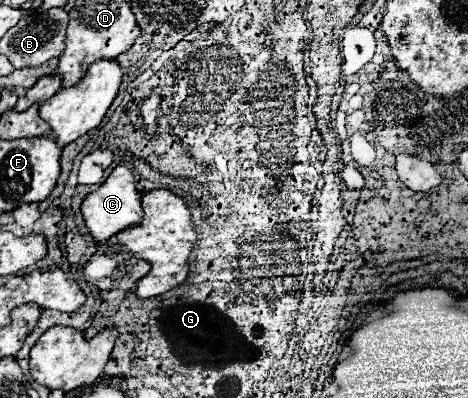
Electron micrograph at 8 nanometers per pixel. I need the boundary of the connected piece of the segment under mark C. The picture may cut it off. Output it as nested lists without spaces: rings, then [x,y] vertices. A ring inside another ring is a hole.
[[[118,165],[110,173],[110,177],[82,201],[82,215],[84,215],[86,227],[92,233],[92,237],[102,243],[102,241],[108,241],[112,235],[116,235],[128,227],[140,225],[142,217],[144,217],[140,199],[142,199],[142,195],[134,185],[132,171],[124,165]]]

